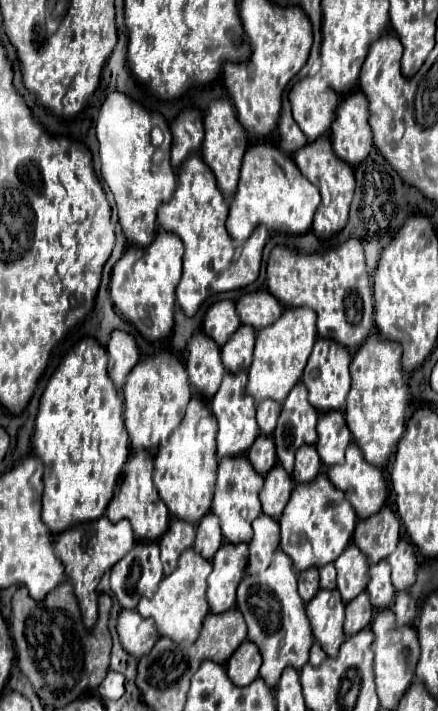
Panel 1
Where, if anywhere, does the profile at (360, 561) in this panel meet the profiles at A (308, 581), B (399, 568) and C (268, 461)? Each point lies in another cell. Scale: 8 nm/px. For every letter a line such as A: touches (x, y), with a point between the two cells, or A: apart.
A: apart
B: apart
C: apart

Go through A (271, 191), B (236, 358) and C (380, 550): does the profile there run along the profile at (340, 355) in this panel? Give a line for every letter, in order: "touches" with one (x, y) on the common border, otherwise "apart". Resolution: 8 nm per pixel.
A: apart
B: apart
C: apart

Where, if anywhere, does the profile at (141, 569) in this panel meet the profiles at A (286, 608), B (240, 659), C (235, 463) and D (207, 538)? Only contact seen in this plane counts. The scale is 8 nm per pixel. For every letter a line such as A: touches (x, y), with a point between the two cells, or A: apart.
A: apart
B: apart
C: apart
D: apart

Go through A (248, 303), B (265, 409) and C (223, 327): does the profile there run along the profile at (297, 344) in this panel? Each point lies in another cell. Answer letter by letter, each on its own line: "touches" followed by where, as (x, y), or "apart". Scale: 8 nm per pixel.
A: touches (273, 323)
B: touches (270, 398)
C: apart

